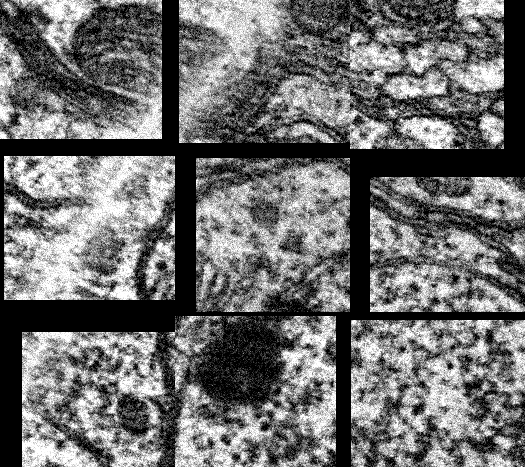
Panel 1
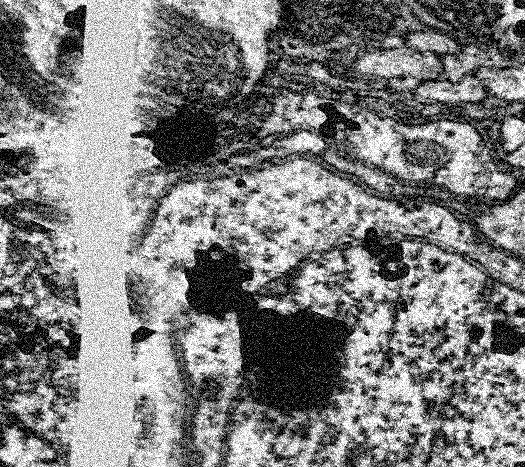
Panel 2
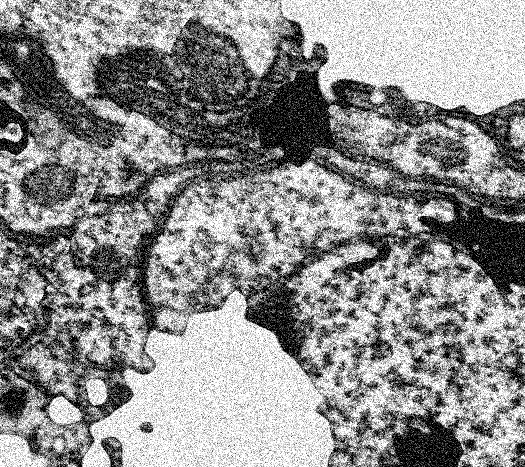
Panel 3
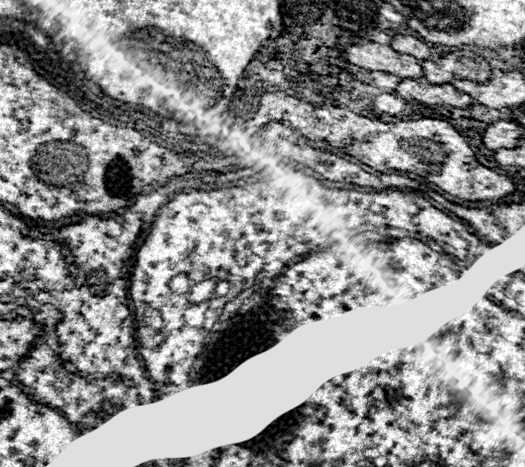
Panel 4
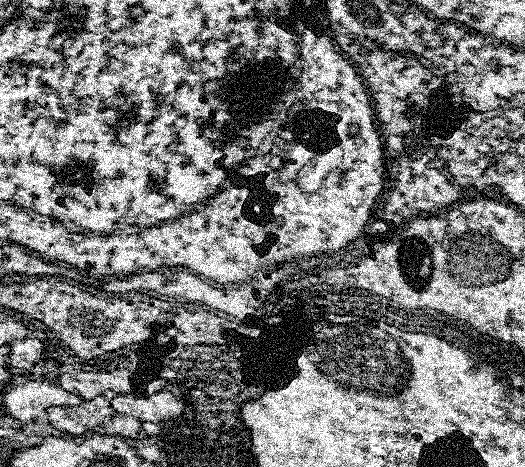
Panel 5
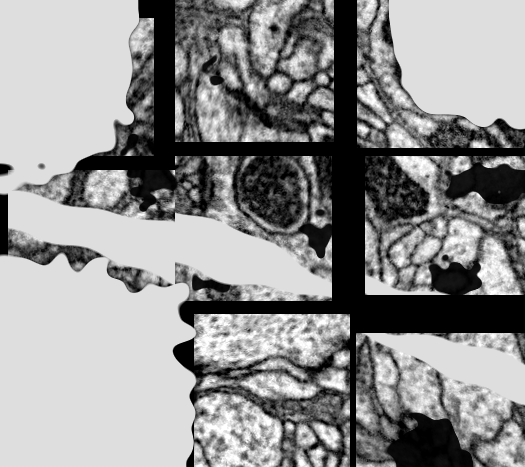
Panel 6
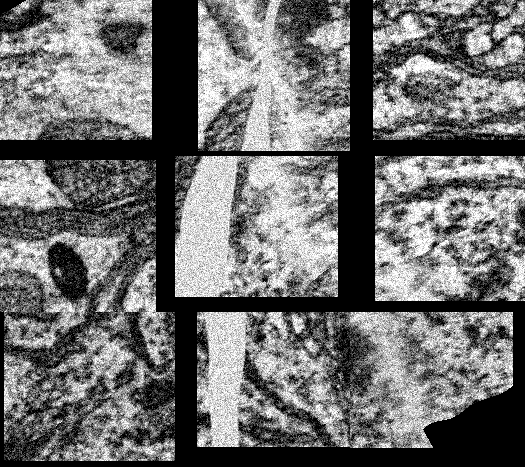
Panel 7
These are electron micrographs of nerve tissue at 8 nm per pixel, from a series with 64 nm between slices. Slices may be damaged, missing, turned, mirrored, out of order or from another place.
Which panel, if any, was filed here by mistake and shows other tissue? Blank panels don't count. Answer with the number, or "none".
6

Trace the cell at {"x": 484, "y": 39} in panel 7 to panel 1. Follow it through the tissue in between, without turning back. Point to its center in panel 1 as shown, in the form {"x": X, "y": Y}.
{"x": 494, "y": 129}

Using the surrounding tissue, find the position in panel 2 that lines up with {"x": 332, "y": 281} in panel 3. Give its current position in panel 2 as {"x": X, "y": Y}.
{"x": 330, "y": 286}

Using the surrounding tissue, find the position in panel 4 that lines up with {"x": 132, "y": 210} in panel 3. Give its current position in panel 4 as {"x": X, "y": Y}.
{"x": 121, "y": 221}

